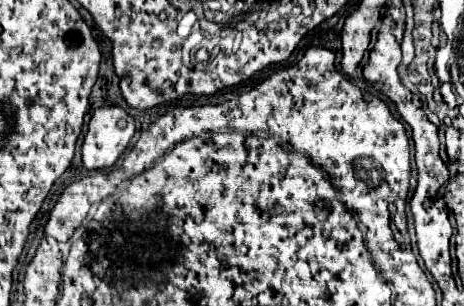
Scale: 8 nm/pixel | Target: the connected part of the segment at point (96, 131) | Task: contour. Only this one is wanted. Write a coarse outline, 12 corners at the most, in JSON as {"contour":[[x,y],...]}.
{"contour":[[121,107],[95,109],[83,143],[87,169],[111,167],[135,133]]}

